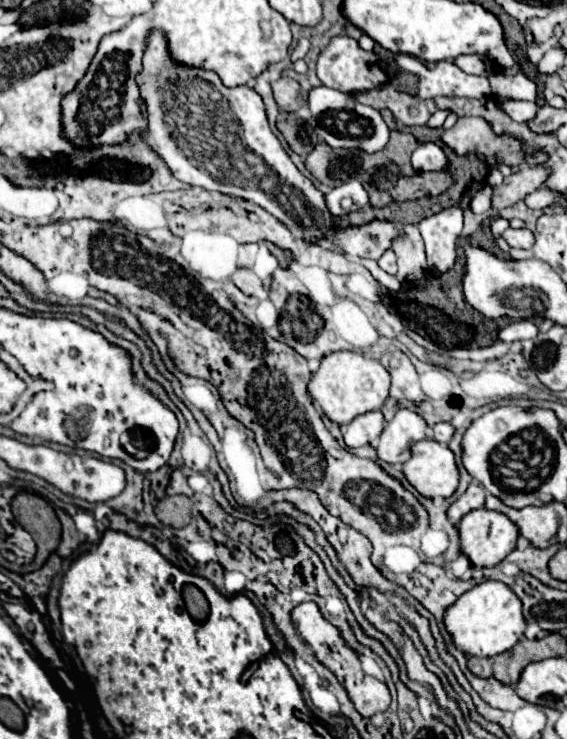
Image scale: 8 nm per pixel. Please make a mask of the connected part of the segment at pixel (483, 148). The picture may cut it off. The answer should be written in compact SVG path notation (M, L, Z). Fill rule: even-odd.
M462 116L462 118L458 118L458 122L450 130L444 132L442 140L456 154L468 154L468 152L484 154L488 164L494 164L496 158L502 160L508 166L538 166L538 164L544 164L548 160L548 154L542 152L542 150L536 150L532 154L524 154L522 152L524 140L520 140L520 138L508 134L508 132L502 132L500 136L496 136L496 132L492 132L492 124L488 124L488 120L480 120L476 116Z

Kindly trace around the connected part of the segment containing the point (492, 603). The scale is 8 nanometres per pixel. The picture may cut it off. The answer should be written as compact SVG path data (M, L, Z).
M486 580L472 590L464 592L446 610L446 628L454 636L458 650L466 656L496 656L514 648L526 632L526 620L522 614L520 598L504 582Z

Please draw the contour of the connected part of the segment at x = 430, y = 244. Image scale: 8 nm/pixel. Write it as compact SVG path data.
M458 206L446 208L430 218L424 218L418 228L426 246L428 268L436 272L446 272L454 266L456 256L446 256L446 252L456 250L456 240L462 232L464 216Z

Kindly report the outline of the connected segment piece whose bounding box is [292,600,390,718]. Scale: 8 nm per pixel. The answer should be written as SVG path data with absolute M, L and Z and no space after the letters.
M310 600L310 602L302 602L300 606L296 606L296 608L292 610L292 620L296 622L300 636L308 642L308 646L310 646L310 650L316 654L316 658L318 658L324 666L328 666L328 668L336 674L336 678L342 682L342 686L348 690L348 696L352 698L356 710L358 710L364 718L370 718L370 716L374 716L374 714L378 714L378 712L384 712L384 710L390 706L390 690L388 690L386 682L382 682L382 680L378 680L378 678L374 678L374 676L366 676L366 674L364 674L362 664L360 664L360 654L358 654L356 650L352 650L352 648L344 642L340 630L338 630L332 622L328 622L328 620L324 618L324 614L320 612L320 606L318 606L316 602Z

